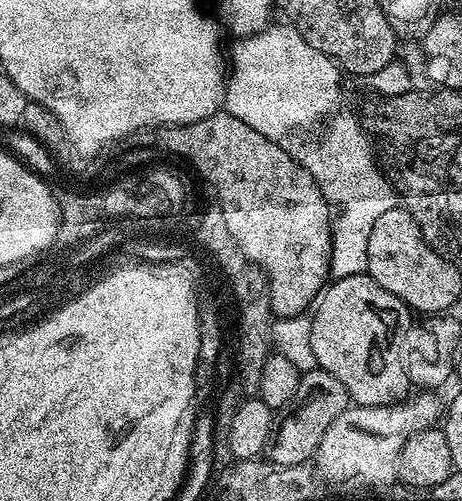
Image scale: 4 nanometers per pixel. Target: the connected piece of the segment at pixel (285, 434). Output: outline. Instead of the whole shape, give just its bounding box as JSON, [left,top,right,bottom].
[267,367,351,466]

